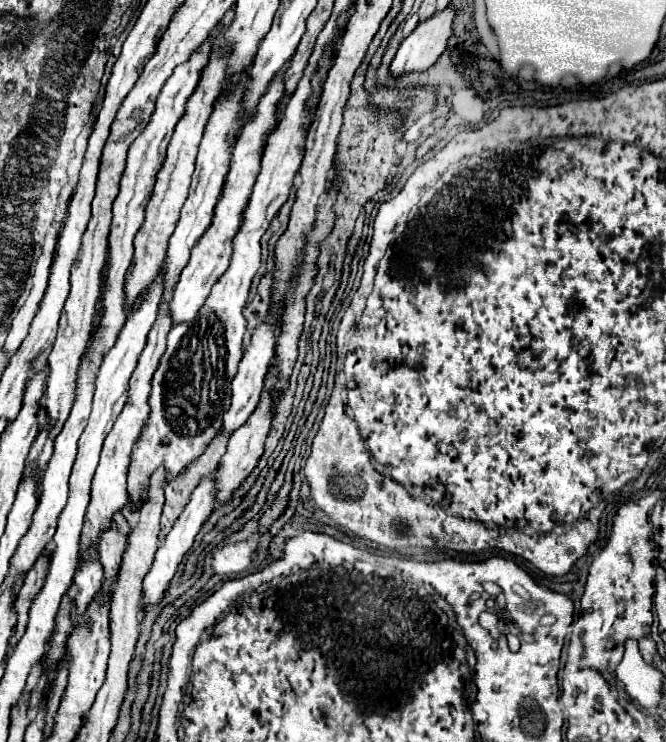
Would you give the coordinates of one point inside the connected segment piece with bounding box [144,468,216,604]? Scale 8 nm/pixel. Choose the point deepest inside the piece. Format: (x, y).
(178, 541)

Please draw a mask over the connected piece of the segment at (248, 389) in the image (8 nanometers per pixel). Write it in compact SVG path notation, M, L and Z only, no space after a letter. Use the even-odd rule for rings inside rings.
M268 314L264 324L256 328L256 332L252 334L250 338L250 344L248 348L244 350L244 358L240 362L240 368L238 368L238 374L236 378L232 380L232 404L230 404L230 410L224 414L224 422L222 422L222 428L218 434L232 434L236 432L236 428L240 428L248 416L254 412L256 404L258 404L258 398L260 398L260 390L262 390L262 384L264 384L264 376L268 372L268 364L274 356L274 316Z

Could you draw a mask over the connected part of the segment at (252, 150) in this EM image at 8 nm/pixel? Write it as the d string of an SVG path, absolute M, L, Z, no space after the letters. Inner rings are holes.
M284 68L276 74L276 80L272 80L272 84L268 86L268 92L264 94L264 100L260 100L260 104L256 106L256 116L252 116L252 120L248 120L248 124L242 128L236 146L234 146L234 154L232 154L232 164L230 164L230 172L226 176L220 200L214 208L214 216L212 216L212 224L206 228L204 236L198 240L198 244L192 250L192 258L188 262L188 266L182 270L180 274L180 282L174 290L174 300L170 302L170 310L172 310L172 320L174 322L184 322L184 320L192 320L200 306L204 304L212 284L222 276L222 272L228 268L230 264L230 256L232 256L232 240L242 224L242 212L248 206L256 176L260 174L260 156L264 154L264 148L268 144L268 136L272 136L272 132L276 130L278 124L278 102L284 94Z

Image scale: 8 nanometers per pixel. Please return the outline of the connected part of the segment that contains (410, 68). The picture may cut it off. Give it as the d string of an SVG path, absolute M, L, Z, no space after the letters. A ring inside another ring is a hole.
M446 8L444 12L420 22L414 32L402 40L390 64L392 78L432 68L440 54L446 50L448 38L452 36L452 18L454 10Z

